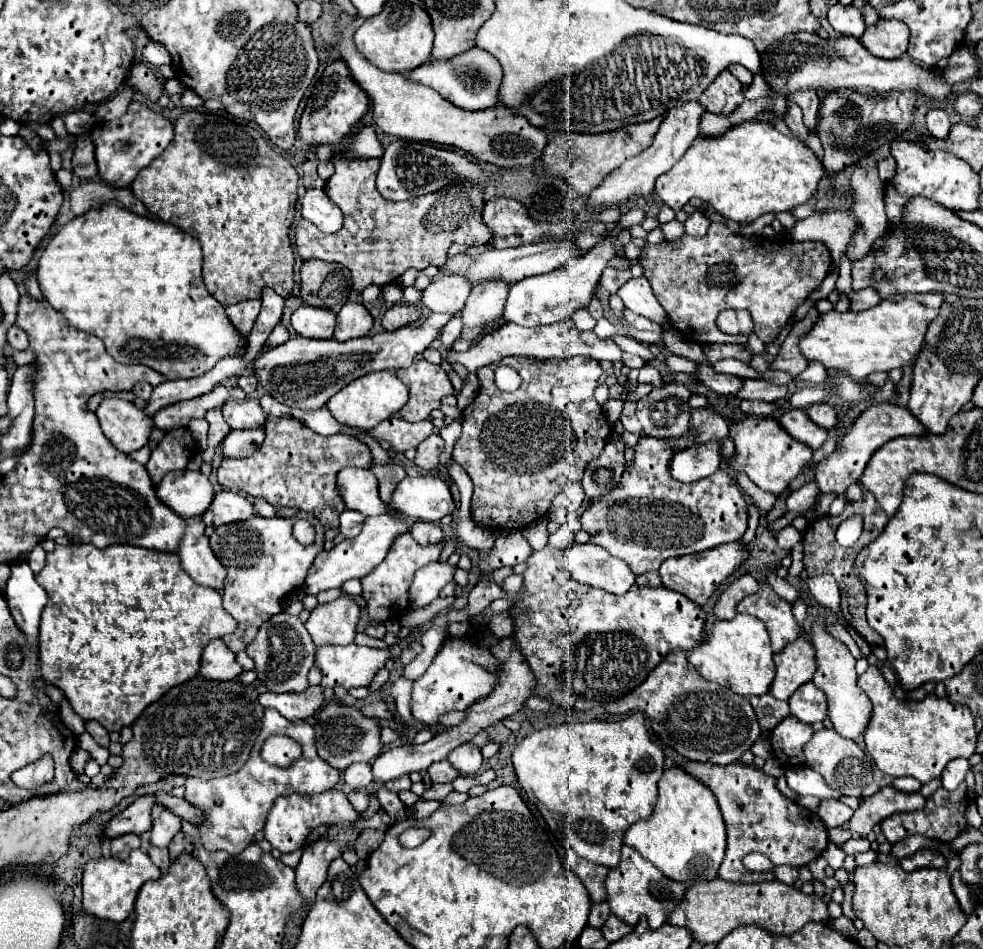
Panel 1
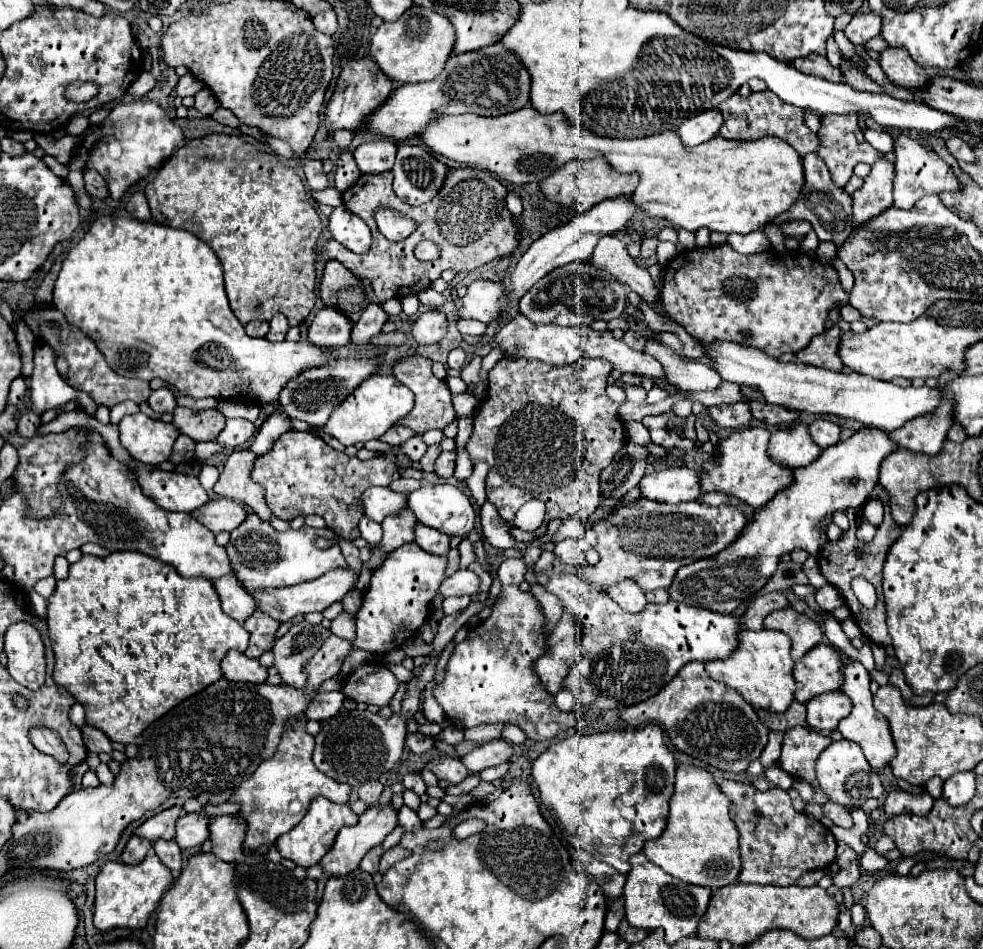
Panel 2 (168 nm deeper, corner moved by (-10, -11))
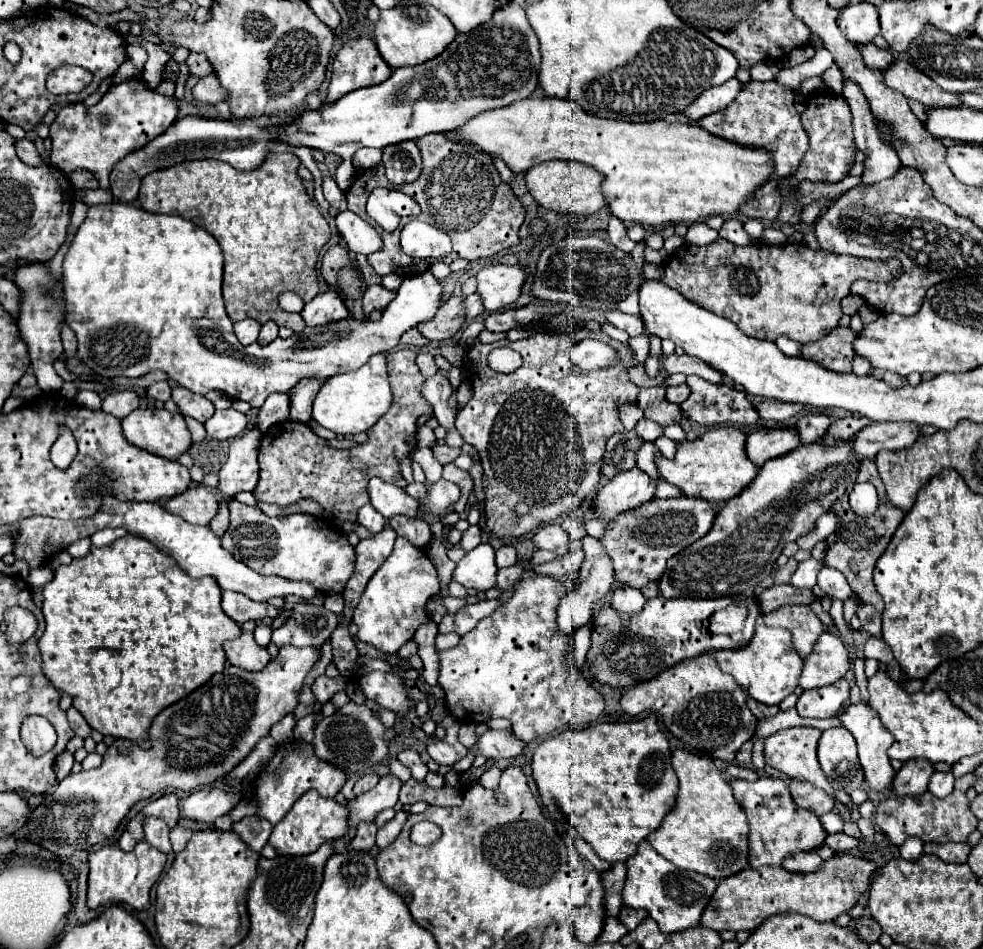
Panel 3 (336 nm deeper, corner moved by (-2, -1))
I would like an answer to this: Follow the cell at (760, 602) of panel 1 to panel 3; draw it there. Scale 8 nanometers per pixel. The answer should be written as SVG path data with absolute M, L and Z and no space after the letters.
M784 605L764 615L764 623L770 627L784 627L792 633L792 645L800 657L812 651L814 641L824 631L820 619L806 605Z

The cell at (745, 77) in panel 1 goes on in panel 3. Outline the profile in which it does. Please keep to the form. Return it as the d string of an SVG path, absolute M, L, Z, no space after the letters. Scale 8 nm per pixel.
M764 61L764 63L758 63L750 69L750 75L752 75L752 81L770 81L778 75L780 71L780 65L776 61Z

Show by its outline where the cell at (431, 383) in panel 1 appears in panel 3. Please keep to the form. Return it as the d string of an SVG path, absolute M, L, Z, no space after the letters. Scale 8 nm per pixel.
M400 349L386 355L388 379L394 391L394 403L370 429L366 443L354 449L334 449L326 439L320 439L308 425L282 421L270 427L258 449L260 481L252 491L262 503L274 503L278 507L290 507L300 499L316 501L326 513L338 521L356 523L356 513L368 503L366 483L372 477L380 477L386 483L406 487L406 481L398 469L398 461L408 457L416 447L416 419L432 413L432 405L422 397L424 375L416 367L416 351Z

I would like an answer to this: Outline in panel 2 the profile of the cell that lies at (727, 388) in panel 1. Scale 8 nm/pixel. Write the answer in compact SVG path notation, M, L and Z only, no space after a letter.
M652 337L646 339L644 351L648 355L656 357L666 367L668 379L682 391L692 391L692 389L710 391L720 385L720 377L716 377L716 373L712 373L710 365L682 359L680 355L672 353L672 349L668 349L666 345L662 345L660 341L656 341Z

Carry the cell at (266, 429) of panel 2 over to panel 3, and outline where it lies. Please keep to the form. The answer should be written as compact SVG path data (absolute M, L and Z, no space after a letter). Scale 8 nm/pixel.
M272 393L264 401L264 405L258 409L258 417L256 417L258 429L266 431L276 423L286 421L288 419L288 403L290 403L288 393Z

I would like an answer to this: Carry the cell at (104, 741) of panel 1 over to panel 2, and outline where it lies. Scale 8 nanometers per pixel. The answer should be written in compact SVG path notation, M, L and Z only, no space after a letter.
M84 725L80 731L82 731L84 745L88 747L88 751L92 751L92 753L112 753L112 743L100 729L96 729L92 725Z

